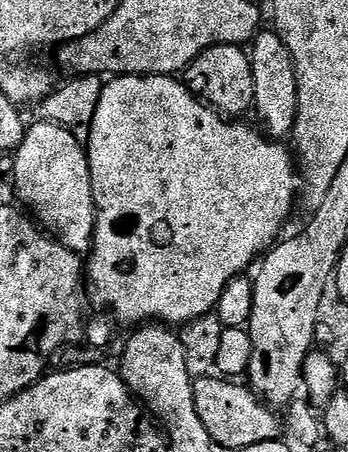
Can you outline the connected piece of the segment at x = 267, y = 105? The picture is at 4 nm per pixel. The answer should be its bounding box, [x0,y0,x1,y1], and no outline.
[249,28,298,139]

